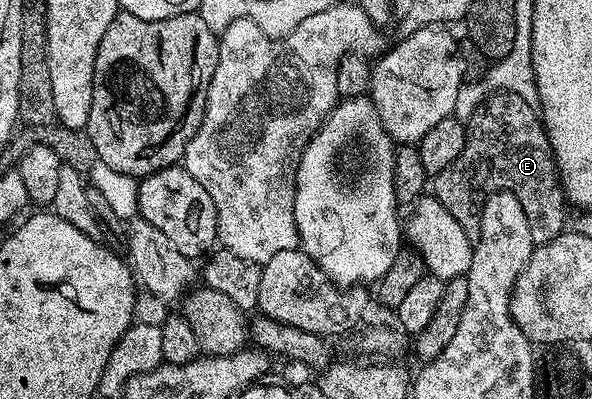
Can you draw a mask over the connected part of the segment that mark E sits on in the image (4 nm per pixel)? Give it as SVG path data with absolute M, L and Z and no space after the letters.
M498 91L487 96L467 121L466 130L466 145L458 161L454 161L450 169L442 169L430 183L431 194L450 211L450 216L466 234L479 236L480 214L491 192L514 191L524 201L528 191L561 190L543 118L537 108L531 107L517 93Z

